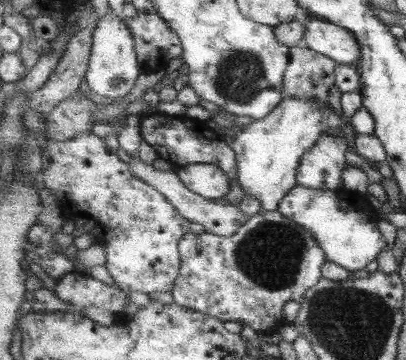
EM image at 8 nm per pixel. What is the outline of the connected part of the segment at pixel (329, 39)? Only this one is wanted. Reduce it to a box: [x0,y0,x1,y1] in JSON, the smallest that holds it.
[303,16,361,66]

